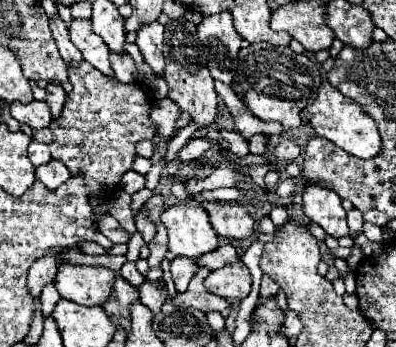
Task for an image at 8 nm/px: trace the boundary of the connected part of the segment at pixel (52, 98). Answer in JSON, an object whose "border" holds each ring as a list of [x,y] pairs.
{"border":[[[51,81],[47,87],[45,87],[45,93],[47,93],[47,105],[49,105],[49,109],[51,109],[51,115],[53,117],[59,117],[59,113],[61,113],[61,109],[63,109],[63,103],[65,103],[65,91],[63,91],[63,87],[59,85],[59,83],[55,83],[55,81]]]}

